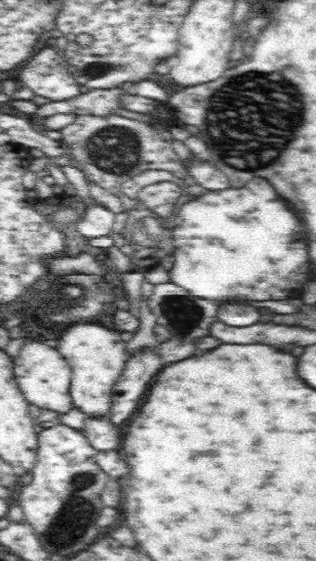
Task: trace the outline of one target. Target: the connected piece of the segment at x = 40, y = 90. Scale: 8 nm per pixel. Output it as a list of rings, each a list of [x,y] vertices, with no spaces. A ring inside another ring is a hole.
[[[46,48],[39,50],[37,54],[31,53],[31,58],[27,58],[27,64],[23,65],[17,80],[21,80],[19,86],[27,86],[36,95],[45,96],[53,102],[80,94],[80,84],[66,68],[59,48]]]

